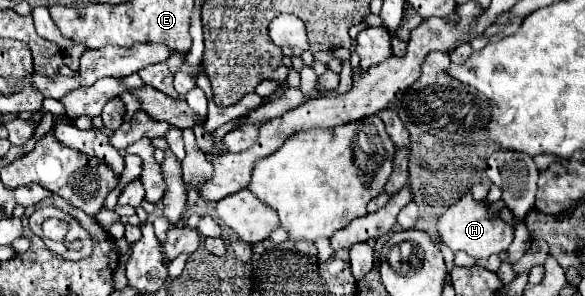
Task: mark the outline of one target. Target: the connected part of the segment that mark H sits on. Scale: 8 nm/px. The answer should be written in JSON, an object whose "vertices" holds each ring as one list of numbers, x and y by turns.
{"vertices":[[468,192,466,196,462,196,462,200,458,200,438,218,438,234,450,246,452,252,464,250,466,254,470,254,474,258,488,258,492,254,500,254,504,250,508,250,508,246,514,240,514,228,510,224,506,224,500,218,500,214,490,216,488,206,490,206,488,202,476,202,472,198,472,194]]}

